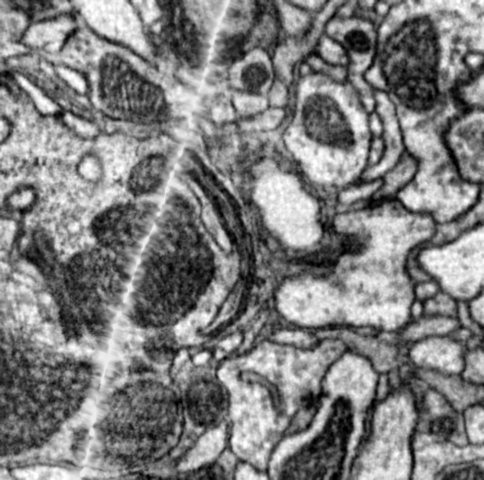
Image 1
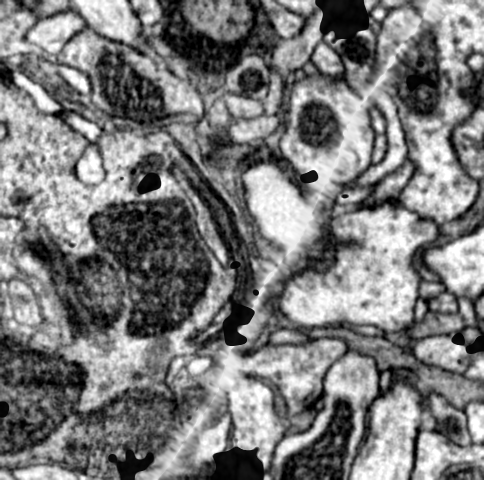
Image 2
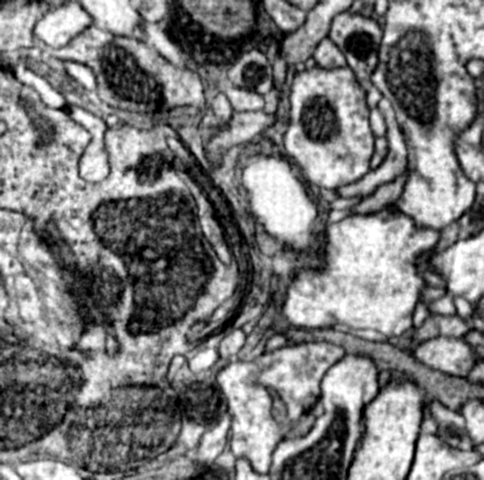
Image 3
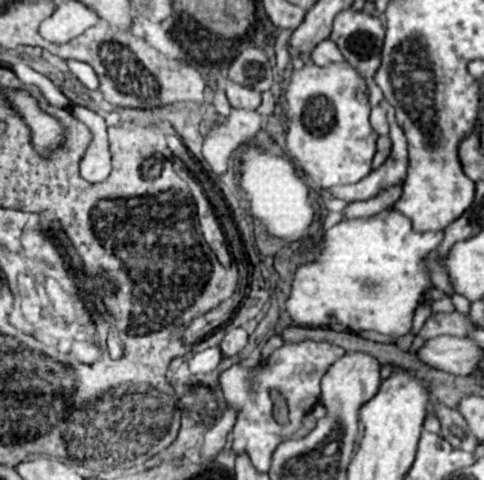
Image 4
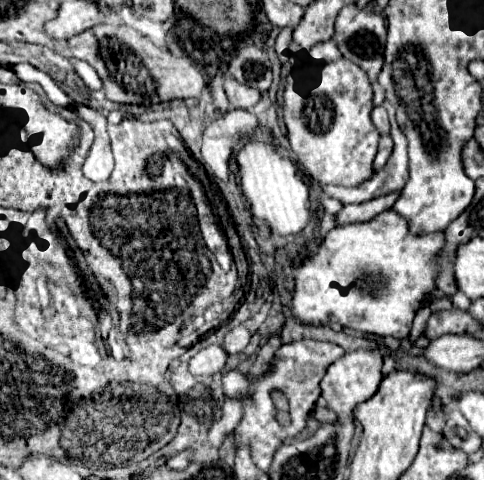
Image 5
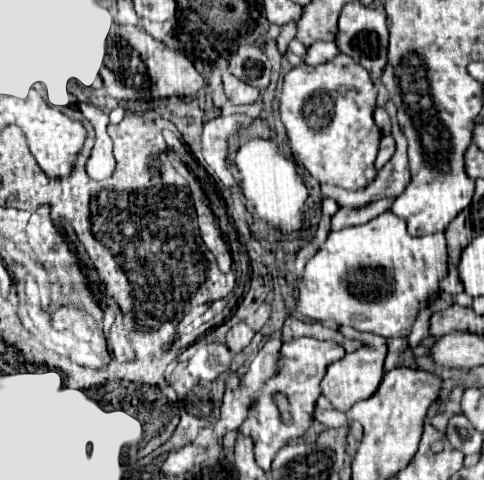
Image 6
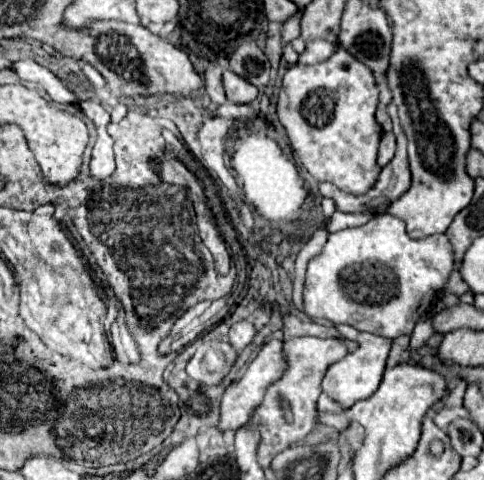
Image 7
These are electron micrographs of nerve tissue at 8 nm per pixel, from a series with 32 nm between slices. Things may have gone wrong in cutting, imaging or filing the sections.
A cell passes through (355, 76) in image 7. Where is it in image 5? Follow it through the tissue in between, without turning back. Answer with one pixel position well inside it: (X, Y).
(328, 109)

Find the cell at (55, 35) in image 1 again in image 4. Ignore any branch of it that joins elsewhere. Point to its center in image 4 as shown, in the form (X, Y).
(72, 18)

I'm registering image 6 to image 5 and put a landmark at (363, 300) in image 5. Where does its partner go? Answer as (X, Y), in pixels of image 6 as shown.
(363, 300)

